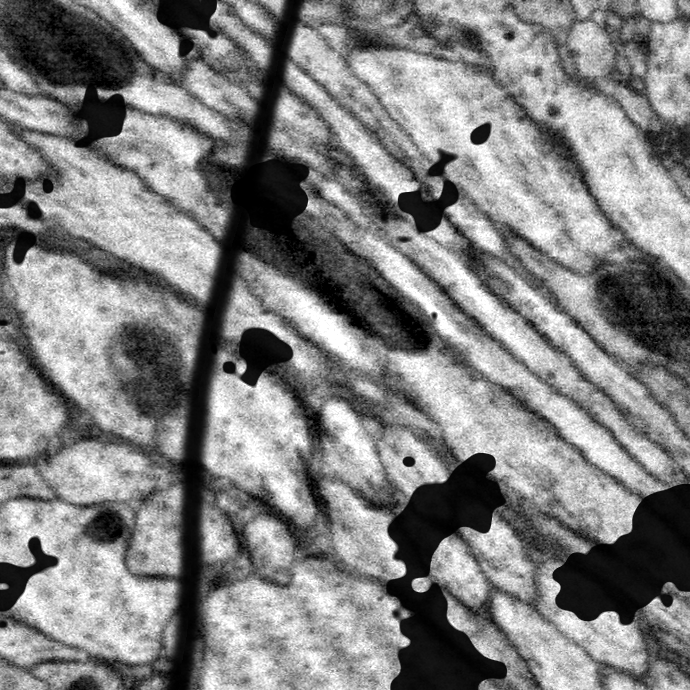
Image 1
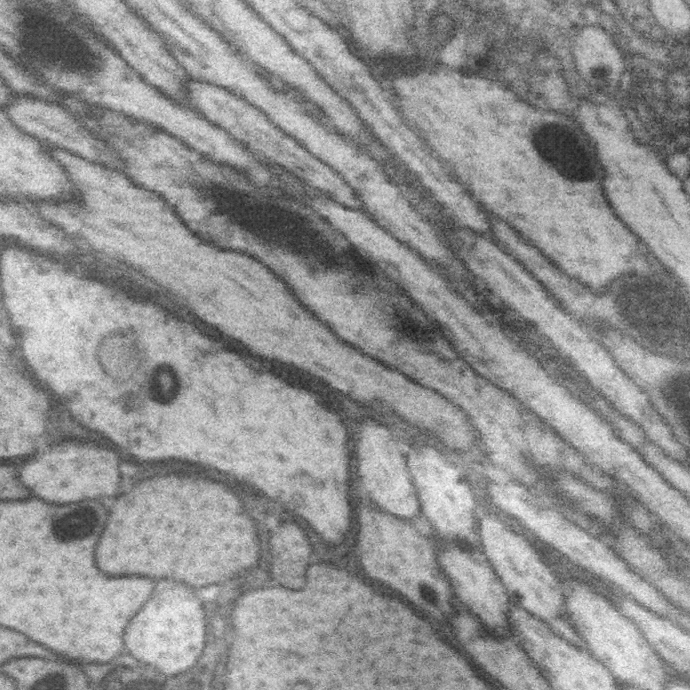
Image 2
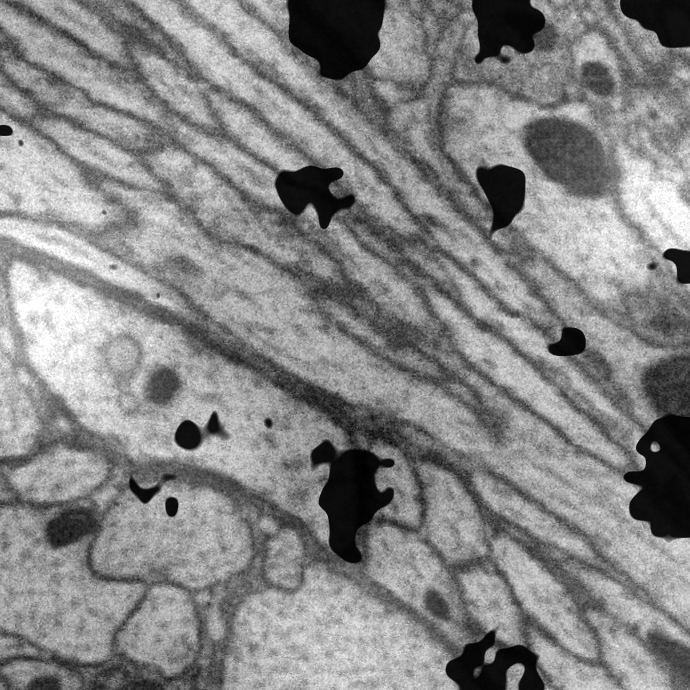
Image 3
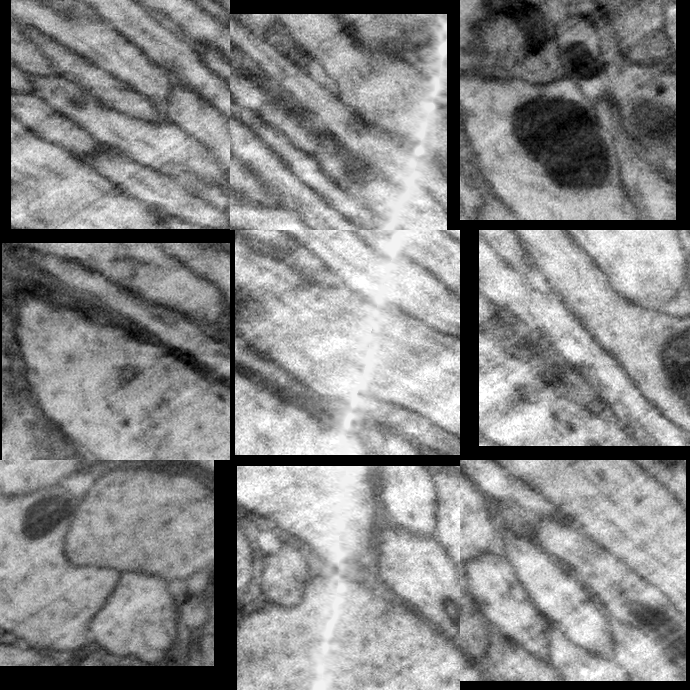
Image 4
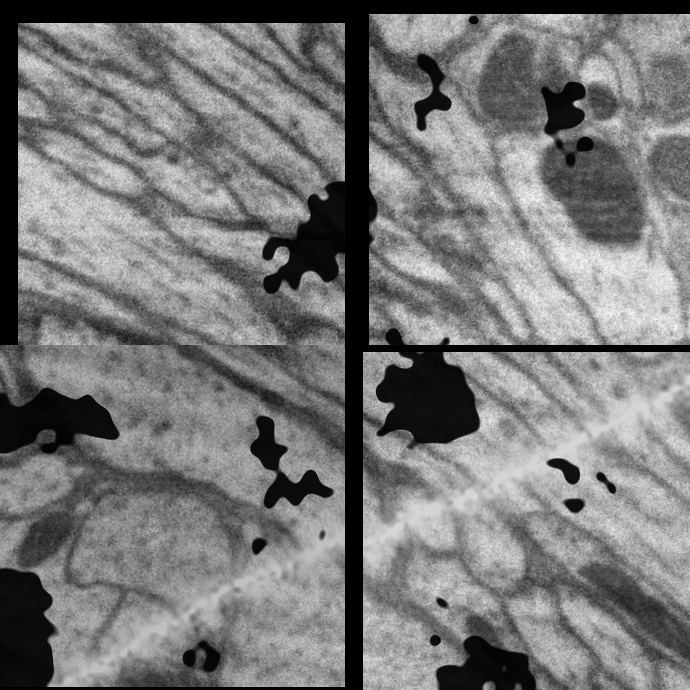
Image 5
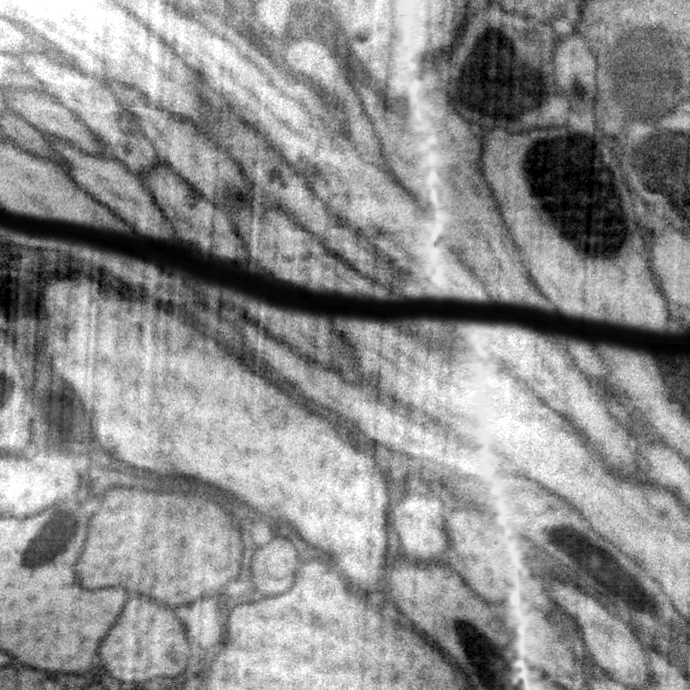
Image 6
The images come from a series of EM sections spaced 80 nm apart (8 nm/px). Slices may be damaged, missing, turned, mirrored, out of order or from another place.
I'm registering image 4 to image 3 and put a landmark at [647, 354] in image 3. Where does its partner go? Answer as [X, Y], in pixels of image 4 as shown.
[668, 329]

